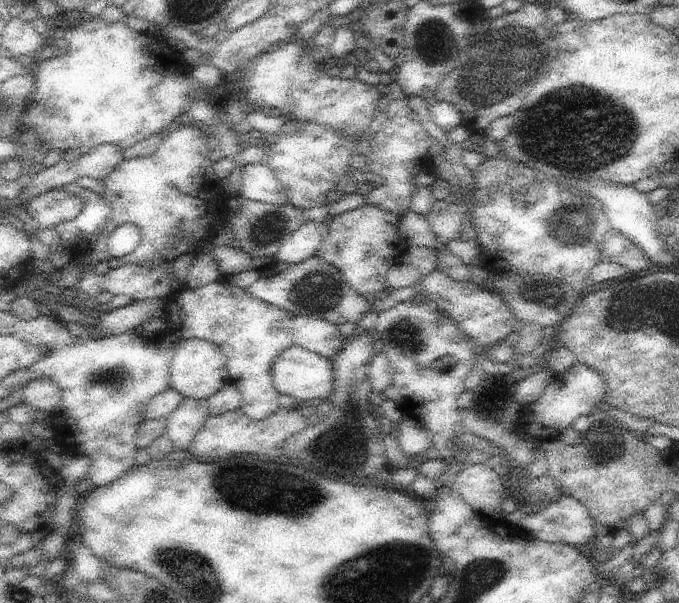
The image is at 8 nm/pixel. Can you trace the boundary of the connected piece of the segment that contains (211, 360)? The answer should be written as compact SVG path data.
M198 338L181 339L175 344L175 356L169 369L171 387L180 395L198 400L209 400L224 384L228 383L229 372L226 368L226 358L216 344Z

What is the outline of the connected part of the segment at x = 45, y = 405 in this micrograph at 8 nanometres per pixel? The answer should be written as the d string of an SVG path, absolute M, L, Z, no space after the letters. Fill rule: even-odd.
M40 377L26 385L21 401L30 404L36 411L44 410L53 414L62 404L62 392L56 382L48 377Z

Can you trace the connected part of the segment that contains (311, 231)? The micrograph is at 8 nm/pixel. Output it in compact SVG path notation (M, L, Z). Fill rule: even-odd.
M304 222L283 244L275 255L275 261L299 264L308 258L317 257L325 237L328 222Z

